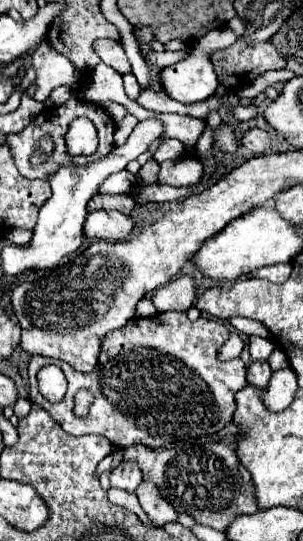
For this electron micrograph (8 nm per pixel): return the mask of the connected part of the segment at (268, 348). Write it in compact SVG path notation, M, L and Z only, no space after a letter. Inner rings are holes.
M248 337L248 351L252 361L266 361L270 357L270 353L274 351L274 343L270 339L262 339L262 337Z

